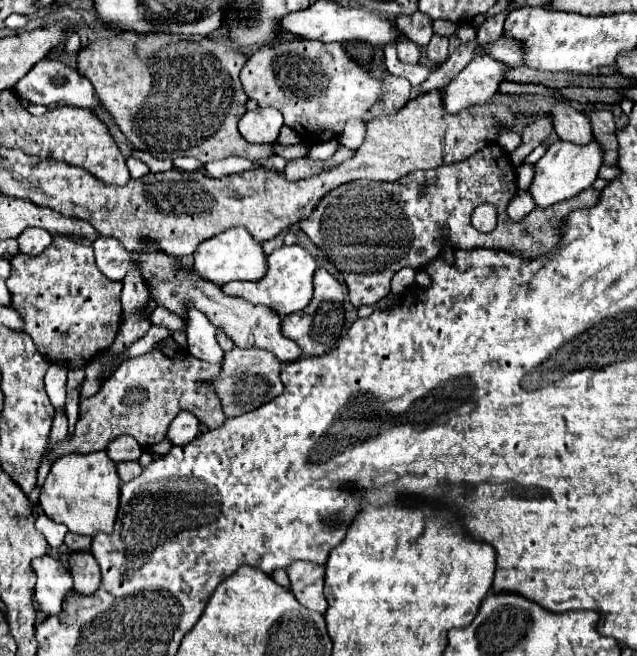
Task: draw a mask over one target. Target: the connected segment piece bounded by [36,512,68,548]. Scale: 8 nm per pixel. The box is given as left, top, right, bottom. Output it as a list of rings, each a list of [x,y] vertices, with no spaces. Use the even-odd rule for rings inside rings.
[[[40,512],[40,514],[36,516],[36,530],[44,534],[44,538],[48,540],[48,544],[50,544],[52,548],[62,546],[64,536],[66,536],[66,532],[68,532],[68,528],[66,528],[64,524],[52,522],[44,512]]]

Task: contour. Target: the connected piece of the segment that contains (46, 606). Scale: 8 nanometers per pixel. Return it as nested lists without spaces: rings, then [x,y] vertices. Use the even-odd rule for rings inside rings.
[[[48,554],[36,558],[32,568],[38,576],[34,588],[34,600],[38,604],[38,610],[44,616],[58,616],[66,596],[72,592],[70,572],[62,566],[60,560]]]

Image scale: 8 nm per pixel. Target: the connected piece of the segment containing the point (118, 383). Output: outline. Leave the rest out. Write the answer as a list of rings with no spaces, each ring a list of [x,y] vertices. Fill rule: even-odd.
[[[158,348],[144,356],[122,362],[102,384],[98,394],[92,398],[80,398],[80,414],[74,434],[54,444],[48,452],[48,460],[54,462],[70,452],[86,454],[106,450],[112,440],[124,434],[136,438],[142,450],[150,450],[154,444],[166,440],[172,420],[182,410],[194,414],[210,430],[220,427],[226,420],[226,414],[218,394],[212,388],[212,382],[218,374],[218,364],[206,364],[182,352],[176,352],[174,358],[166,358]]]

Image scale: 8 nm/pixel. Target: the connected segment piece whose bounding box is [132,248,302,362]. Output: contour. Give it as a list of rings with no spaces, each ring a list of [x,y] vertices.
[[[146,248],[146,252],[132,252],[132,262],[134,260],[138,260],[138,264],[142,264],[142,278],[146,280],[146,286],[150,288],[150,298],[158,306],[164,306],[166,310],[174,312],[176,316],[186,318],[186,308],[190,304],[194,304],[194,308],[204,312],[206,318],[216,328],[222,328],[234,340],[234,344],[238,348],[270,350],[282,362],[294,362],[302,356],[298,344],[294,344],[290,338],[282,336],[280,316],[274,310],[266,308],[266,306],[260,306],[260,304],[248,304],[242,298],[226,296],[220,286],[198,278],[194,268],[184,266],[178,258],[172,258],[172,256],[166,256],[166,254],[158,252],[158,248],[154,252],[150,252],[148,248]]]

